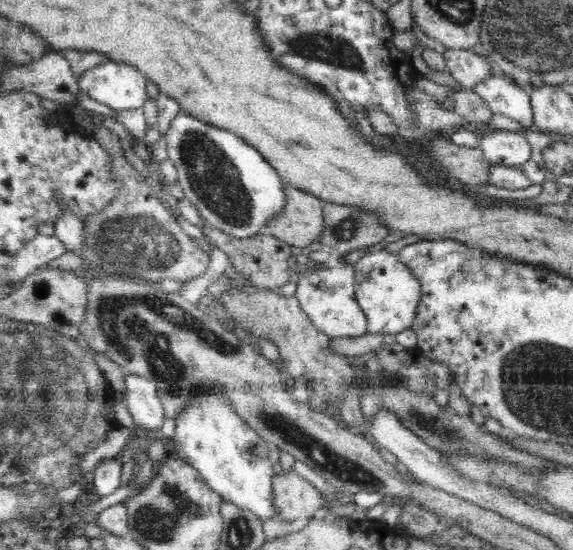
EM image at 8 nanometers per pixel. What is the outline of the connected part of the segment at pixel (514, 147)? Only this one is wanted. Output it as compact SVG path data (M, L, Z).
M492 130L479 137L477 146L492 165L521 168L532 156L531 144L519 131Z

